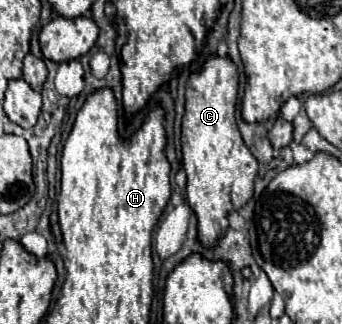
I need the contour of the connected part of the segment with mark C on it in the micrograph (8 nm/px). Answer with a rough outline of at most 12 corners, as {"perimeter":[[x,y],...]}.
{"perimeter":[[212,54],[186,82],[182,166],[214,246],[254,192],[238,70]]}

